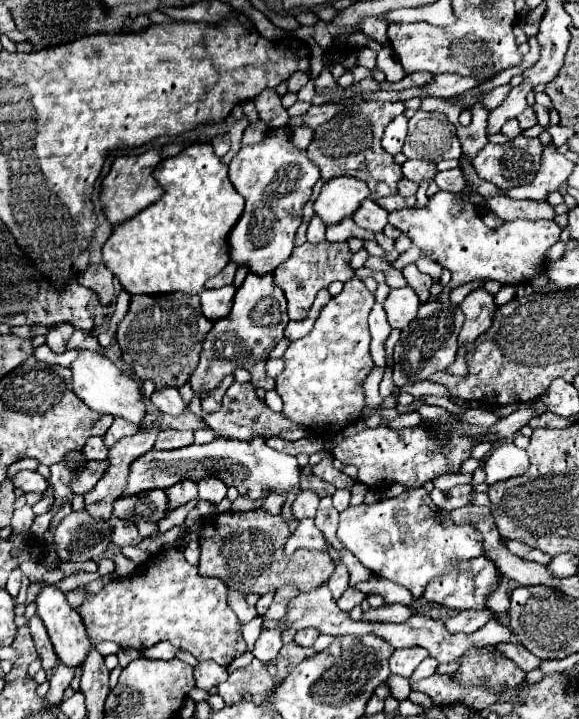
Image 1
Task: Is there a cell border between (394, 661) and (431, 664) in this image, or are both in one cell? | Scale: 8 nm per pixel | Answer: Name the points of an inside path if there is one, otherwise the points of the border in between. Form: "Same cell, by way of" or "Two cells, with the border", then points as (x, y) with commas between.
Two cells, with the border (409, 678), (416, 670), (416, 667), (429, 656)

